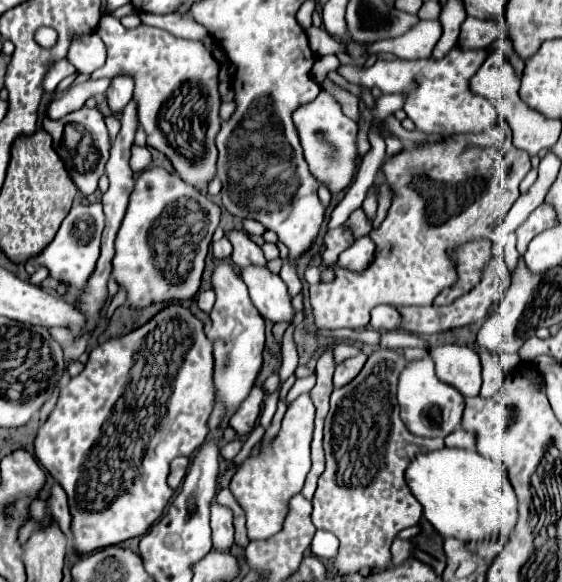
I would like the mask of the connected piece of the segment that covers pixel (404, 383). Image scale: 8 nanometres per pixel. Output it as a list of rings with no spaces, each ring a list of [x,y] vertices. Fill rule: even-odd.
[[[431,357],[413,361],[403,369],[399,377],[397,401],[401,407],[401,419],[405,427],[417,437],[441,437],[441,439],[447,437],[461,425],[461,415],[465,409],[461,393],[457,393],[457,389],[435,377],[435,367]]]

